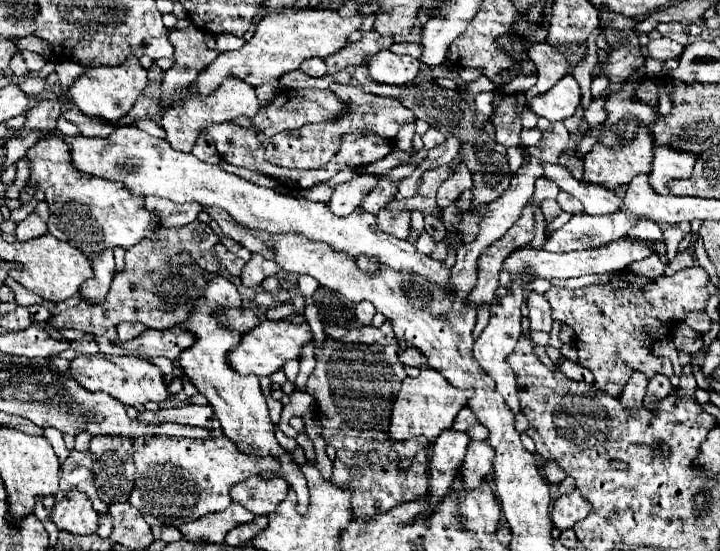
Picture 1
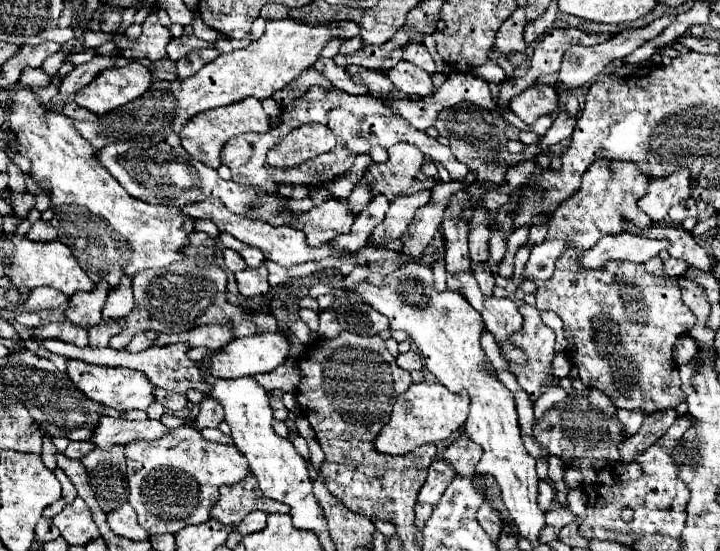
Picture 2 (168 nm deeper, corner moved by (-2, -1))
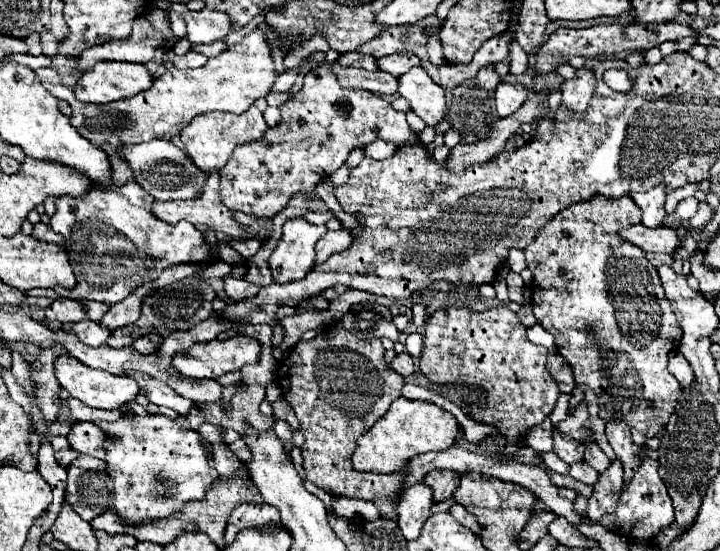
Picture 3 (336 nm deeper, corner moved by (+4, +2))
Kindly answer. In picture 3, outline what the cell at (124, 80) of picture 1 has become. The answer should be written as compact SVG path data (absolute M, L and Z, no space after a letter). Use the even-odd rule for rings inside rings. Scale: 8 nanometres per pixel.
M98 62L78 80L74 94L80 102L106 104L144 92L152 82L154 76L142 64Z

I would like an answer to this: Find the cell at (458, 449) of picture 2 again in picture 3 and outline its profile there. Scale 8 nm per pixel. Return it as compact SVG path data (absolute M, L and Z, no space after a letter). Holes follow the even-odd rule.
M444 470L444 472L430 472L430 476L424 478L426 486L432 488L432 500L444 502L450 500L454 490L458 488L458 474Z

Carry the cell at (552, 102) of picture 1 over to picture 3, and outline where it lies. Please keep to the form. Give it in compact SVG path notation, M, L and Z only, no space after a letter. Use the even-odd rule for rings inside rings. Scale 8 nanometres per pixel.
M500 82L496 88L496 110L500 118L514 114L526 100L528 90L522 84L506 84Z

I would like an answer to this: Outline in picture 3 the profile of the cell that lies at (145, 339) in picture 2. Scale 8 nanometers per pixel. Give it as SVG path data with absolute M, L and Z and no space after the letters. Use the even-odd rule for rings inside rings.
M150 334L150 336L142 336L142 338L138 338L134 344L132 344L132 348L134 350L138 350L140 354L154 354L154 352L158 352L158 348L160 348L160 344L162 344L162 336L160 334Z

